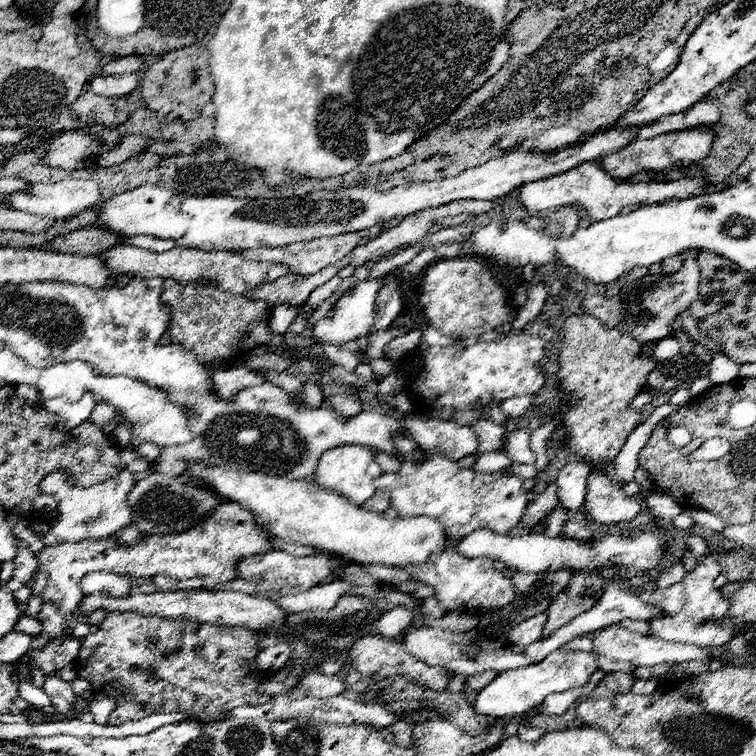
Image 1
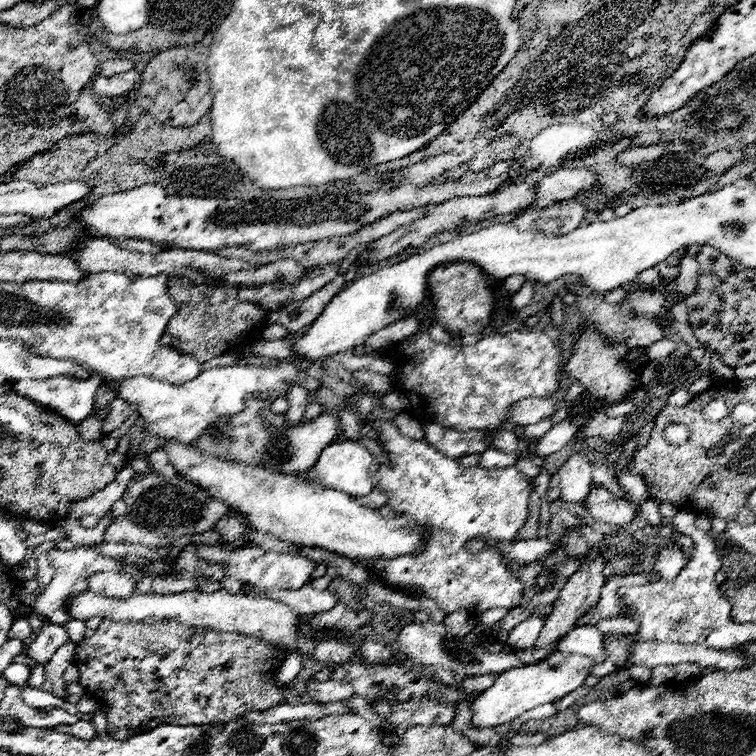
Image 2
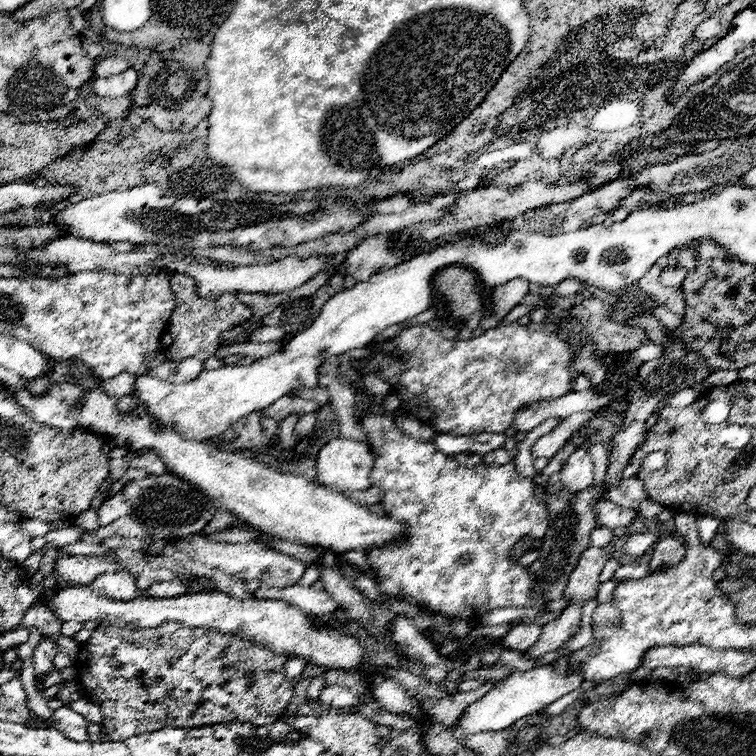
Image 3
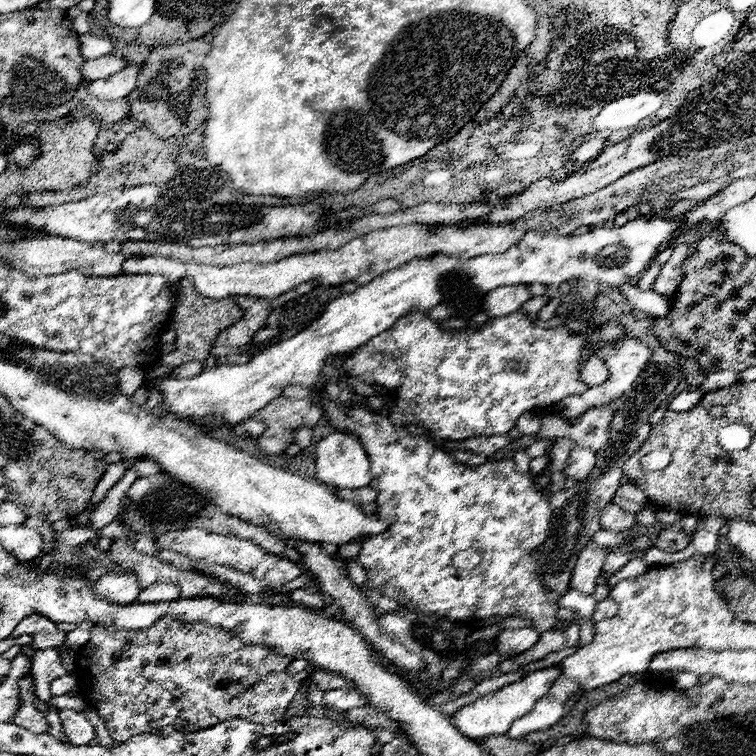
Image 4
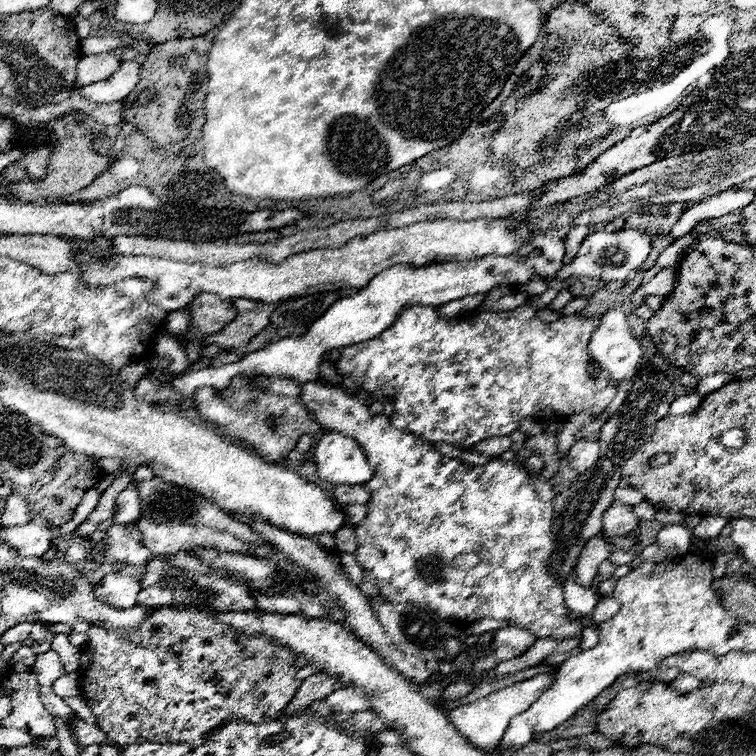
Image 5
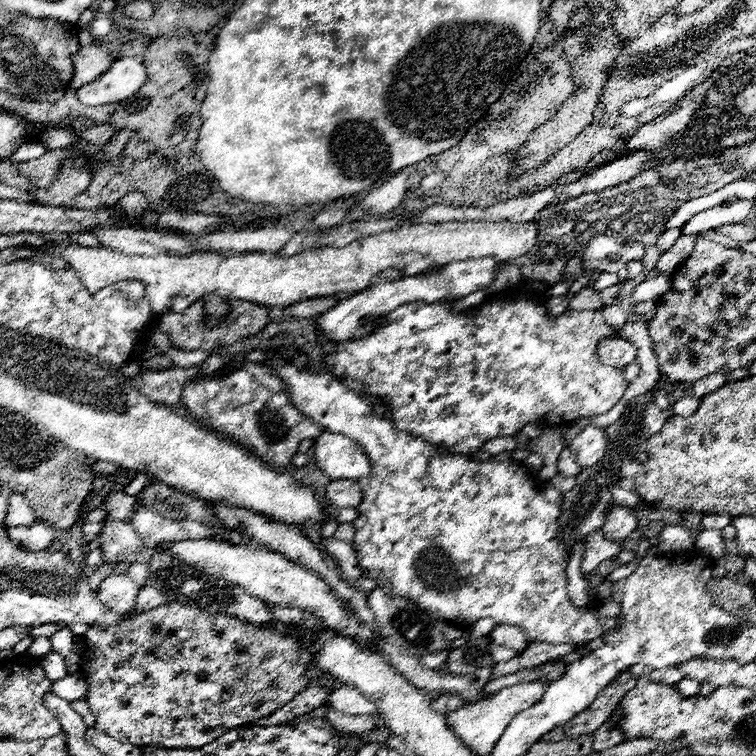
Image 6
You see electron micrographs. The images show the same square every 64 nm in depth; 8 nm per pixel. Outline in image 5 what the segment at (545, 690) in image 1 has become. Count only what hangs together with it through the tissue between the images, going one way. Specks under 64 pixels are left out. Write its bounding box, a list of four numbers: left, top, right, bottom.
[448,674,554,752]

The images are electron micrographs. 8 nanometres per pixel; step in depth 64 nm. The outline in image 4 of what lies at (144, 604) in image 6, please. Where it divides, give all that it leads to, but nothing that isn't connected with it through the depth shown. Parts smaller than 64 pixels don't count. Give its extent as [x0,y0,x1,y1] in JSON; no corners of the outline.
[138,584,178,602]

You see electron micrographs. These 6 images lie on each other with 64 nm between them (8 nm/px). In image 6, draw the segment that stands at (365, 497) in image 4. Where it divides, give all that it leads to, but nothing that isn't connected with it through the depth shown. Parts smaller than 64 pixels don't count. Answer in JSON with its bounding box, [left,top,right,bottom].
[324,480,362,508]

